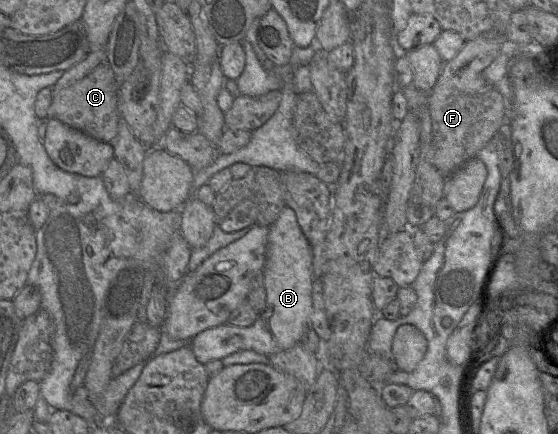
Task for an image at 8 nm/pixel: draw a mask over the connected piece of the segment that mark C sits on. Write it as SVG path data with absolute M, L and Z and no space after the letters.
M103 63L82 80L53 93L48 119L56 119L95 140L111 143L117 135L120 118L119 85L111 67Z

